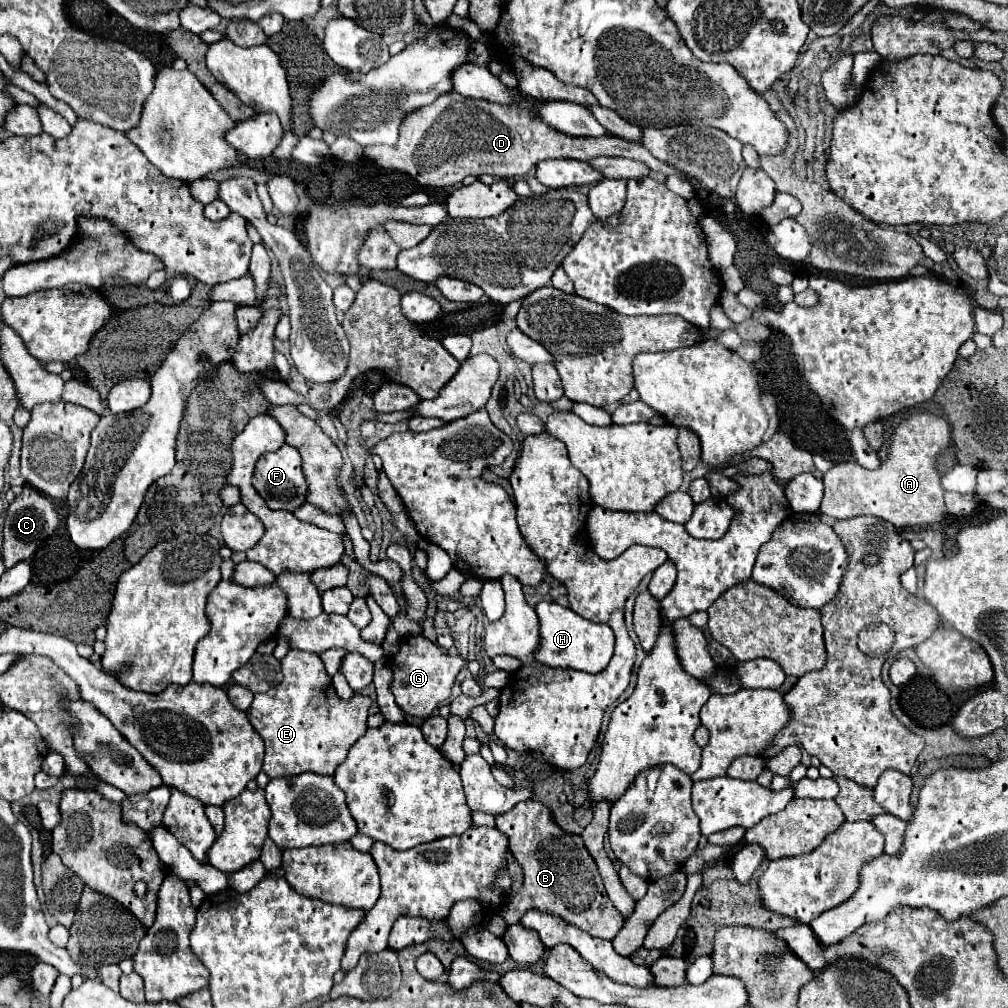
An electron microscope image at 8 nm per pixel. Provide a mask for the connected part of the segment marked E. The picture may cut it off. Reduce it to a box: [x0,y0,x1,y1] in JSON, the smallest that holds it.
[247,649,371,779]

